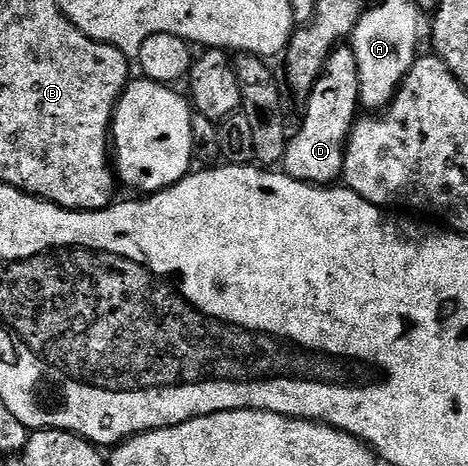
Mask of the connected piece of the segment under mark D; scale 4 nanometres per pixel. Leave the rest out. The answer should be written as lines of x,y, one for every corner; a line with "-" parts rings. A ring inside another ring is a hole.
353,45
338,46
332,56
328,56
322,77
316,80
312,92
304,100
304,106
306,115
302,118
302,127
295,134
293,131
280,166
290,178
312,186
330,186
342,177
346,141
350,139
360,114
360,64
356,64

